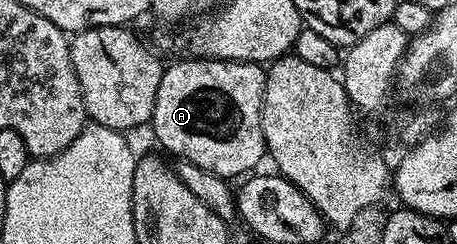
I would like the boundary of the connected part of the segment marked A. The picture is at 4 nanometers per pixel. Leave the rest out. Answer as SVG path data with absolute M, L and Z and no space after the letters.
M180 58L177 64L169 63L162 74L162 82L158 82L150 128L156 131L161 146L180 156L176 158L181 161L223 178L243 177L266 156L260 117L264 105L264 73L261 65L249 64L246 60Z

